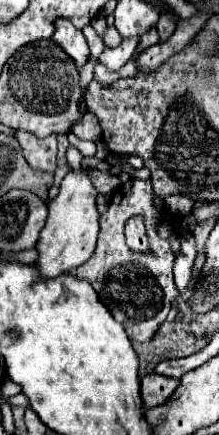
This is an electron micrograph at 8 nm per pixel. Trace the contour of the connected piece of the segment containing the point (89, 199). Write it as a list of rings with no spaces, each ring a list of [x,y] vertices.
[[[87,168],[79,172],[71,170],[65,176],[59,196],[49,202],[49,216],[35,246],[39,252],[35,266],[41,278],[55,278],[73,272],[77,266],[85,264],[91,258],[91,254],[95,252],[95,242],[99,232],[99,212],[95,206],[95,198],[97,190],[93,188],[93,182],[87,176]]]

